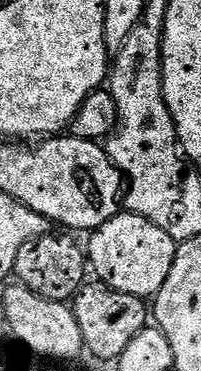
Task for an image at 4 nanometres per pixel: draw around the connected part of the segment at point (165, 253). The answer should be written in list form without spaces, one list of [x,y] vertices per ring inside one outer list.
[[[125,210],[89,233],[88,240],[88,264],[93,275],[95,272],[98,275],[95,277],[112,290],[143,298],[157,296],[164,282],[168,282],[179,245],[179,241],[164,234],[164,230],[148,222],[148,218],[140,218],[136,213]]]

